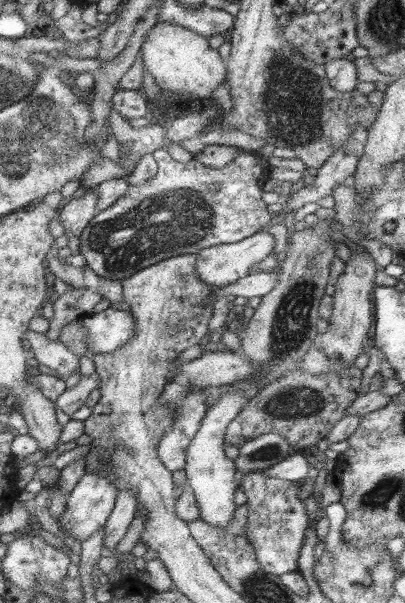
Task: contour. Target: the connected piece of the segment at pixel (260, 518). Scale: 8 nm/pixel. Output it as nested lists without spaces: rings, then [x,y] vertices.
[[[258,470],[244,474],[239,488],[247,495],[247,535],[254,546],[255,559],[261,563],[264,572],[271,575],[282,576],[296,572],[296,561],[308,523],[306,508],[298,499],[300,487],[296,487],[296,482],[267,477],[263,470]]]

